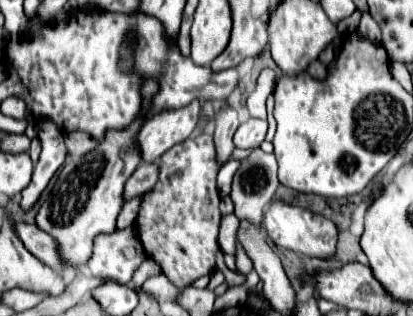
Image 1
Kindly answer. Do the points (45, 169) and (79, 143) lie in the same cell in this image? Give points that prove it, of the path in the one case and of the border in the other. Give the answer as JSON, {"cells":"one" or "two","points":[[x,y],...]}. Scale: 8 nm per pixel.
{"cells":"two","points":[[64,134],[65,144],[67,145],[69,158]]}

